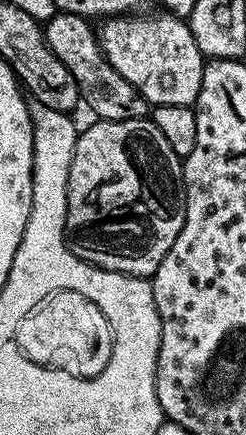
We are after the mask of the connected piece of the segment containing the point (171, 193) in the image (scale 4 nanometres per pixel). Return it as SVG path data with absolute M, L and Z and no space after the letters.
M152 118L128 119L127 121L111 121L110 119L97 119L89 128L82 130L77 137L75 145L75 157L71 157L71 173L67 177L67 217L65 218L65 233L71 253L88 263L94 263L97 267L102 267L115 273L124 275L139 275L142 277L152 277L159 269L163 257L175 245L175 237L185 224L185 176L183 174L183 161L167 145L167 140L163 138L163 133L155 129Z

